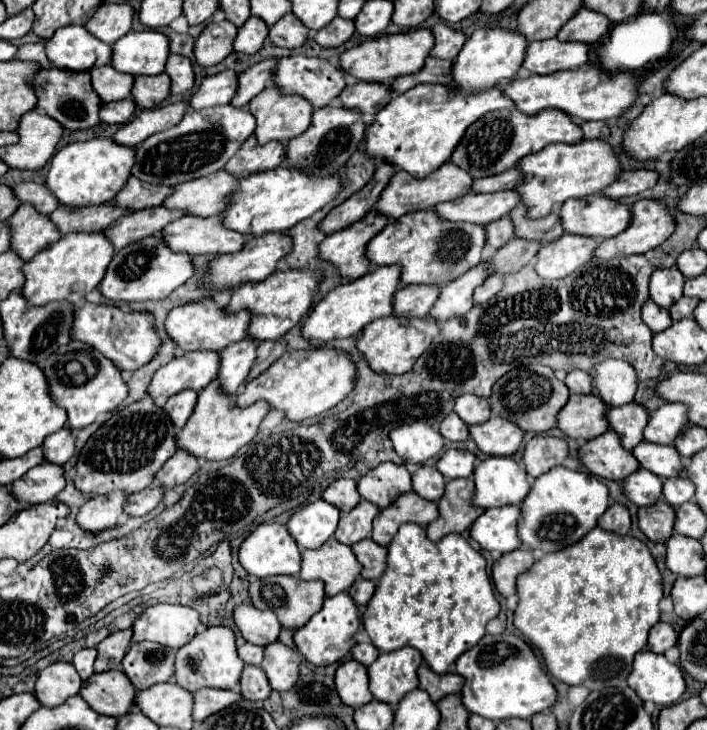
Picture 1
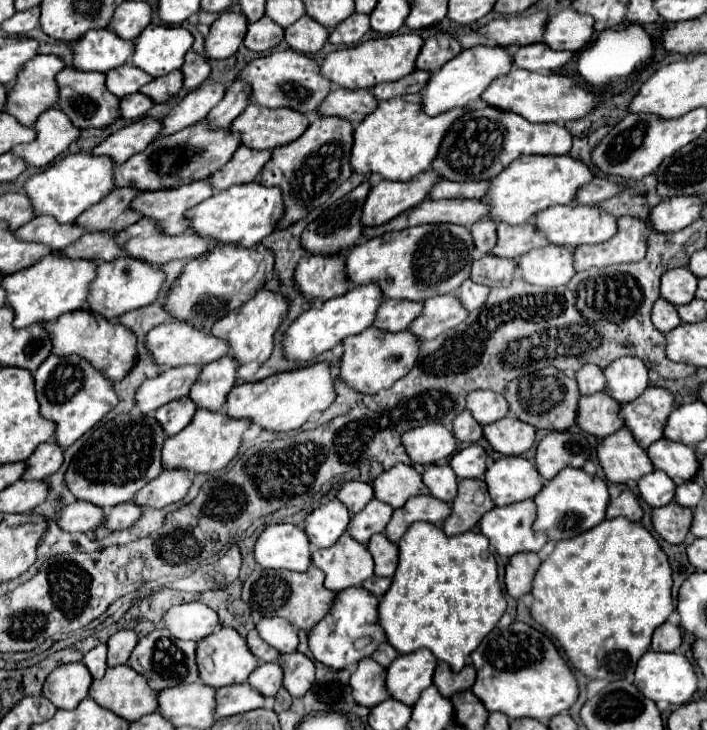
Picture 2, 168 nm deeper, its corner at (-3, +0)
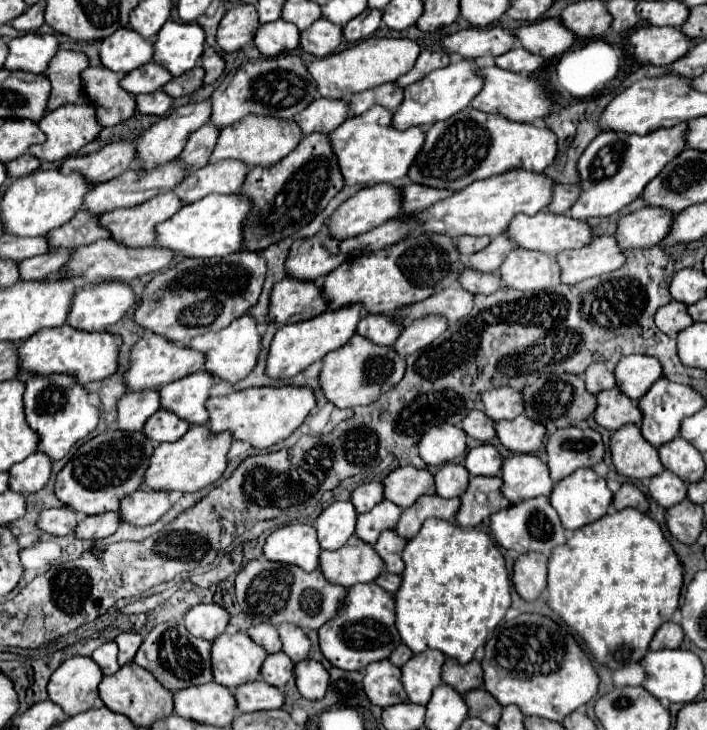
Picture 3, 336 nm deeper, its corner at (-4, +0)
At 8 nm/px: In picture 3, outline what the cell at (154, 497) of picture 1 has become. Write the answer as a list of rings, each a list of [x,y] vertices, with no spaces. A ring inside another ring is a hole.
[[[103,513],[97,517],[81,517],[75,529],[77,539],[103,539],[115,533],[121,517],[117,513]]]

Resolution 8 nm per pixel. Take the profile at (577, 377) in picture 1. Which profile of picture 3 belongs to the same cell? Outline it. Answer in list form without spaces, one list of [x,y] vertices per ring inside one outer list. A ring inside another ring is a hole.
[[[605,363],[589,365],[583,379],[585,379],[585,385],[587,385],[589,393],[599,393],[599,391],[615,387],[615,375],[613,375],[611,369],[607,369]]]

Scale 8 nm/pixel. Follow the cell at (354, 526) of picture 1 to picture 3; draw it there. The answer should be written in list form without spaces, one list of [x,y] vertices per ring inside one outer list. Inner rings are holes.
[[[383,499],[379,505],[375,505],[369,513],[357,517],[357,529],[355,535],[363,539],[369,545],[375,545],[381,531],[385,529],[395,529],[399,517],[401,517],[401,507]]]

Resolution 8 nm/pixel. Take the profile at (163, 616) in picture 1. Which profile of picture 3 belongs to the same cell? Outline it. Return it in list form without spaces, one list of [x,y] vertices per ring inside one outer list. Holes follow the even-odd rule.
[[[215,603],[195,605],[185,613],[183,623],[191,635],[213,641],[225,631],[225,627],[229,623],[229,613],[227,613],[227,609],[223,609],[221,605],[215,605]]]

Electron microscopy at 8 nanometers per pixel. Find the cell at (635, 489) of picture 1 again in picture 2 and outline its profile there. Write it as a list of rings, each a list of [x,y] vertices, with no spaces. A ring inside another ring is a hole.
[[[652,471],[638,481],[638,491],[648,505],[670,503],[674,499],[674,489],[676,489],[674,481],[662,471]]]

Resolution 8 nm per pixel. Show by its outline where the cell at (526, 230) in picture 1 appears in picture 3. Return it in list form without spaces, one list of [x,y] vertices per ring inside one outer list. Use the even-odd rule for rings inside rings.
[[[505,233],[493,237],[493,241],[479,253],[473,253],[467,263],[463,261],[465,267],[471,267],[475,271],[481,271],[481,273],[495,273],[501,265],[501,261],[505,261],[505,257],[509,255],[509,251],[513,249],[515,245],[509,241],[509,237]]]

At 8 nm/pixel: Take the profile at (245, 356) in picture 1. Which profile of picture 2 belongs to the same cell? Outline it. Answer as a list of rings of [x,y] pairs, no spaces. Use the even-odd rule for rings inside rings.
[[[228,355],[204,365],[200,379],[190,391],[190,399],[198,407],[206,407],[210,411],[222,411],[230,389],[236,385],[234,383],[236,371],[238,371],[238,365]]]

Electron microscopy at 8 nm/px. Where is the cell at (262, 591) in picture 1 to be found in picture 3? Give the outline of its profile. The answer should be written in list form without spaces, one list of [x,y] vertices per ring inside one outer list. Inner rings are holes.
[[[253,559],[239,571],[235,579],[235,595],[243,613],[257,617],[265,623],[293,623],[303,629],[319,629],[337,613],[347,595],[347,589],[343,585],[329,583],[319,569],[307,573],[295,565]]]

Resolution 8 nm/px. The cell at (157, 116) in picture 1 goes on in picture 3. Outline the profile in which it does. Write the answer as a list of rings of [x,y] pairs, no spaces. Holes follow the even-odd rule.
[[[119,141],[119,143],[109,143],[101,151],[91,155],[67,157],[61,163],[59,171],[61,173],[79,171],[79,175],[93,187],[119,177],[125,169],[131,167],[133,161],[135,161],[135,143]]]

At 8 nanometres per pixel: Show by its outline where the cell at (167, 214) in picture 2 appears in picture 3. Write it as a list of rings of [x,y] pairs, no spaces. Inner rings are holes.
[[[173,193],[157,195],[133,209],[115,209],[99,217],[99,225],[111,233],[111,239],[125,247],[151,247],[155,243],[157,223],[175,215],[183,203]]]

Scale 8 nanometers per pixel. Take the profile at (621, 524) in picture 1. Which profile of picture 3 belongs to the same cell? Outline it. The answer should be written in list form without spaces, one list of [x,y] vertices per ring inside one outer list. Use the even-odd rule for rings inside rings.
[[[623,483],[621,489],[615,493],[613,497],[613,507],[617,511],[625,509],[625,507],[635,507],[635,509],[641,509],[643,513],[649,511],[649,503],[647,503],[647,497],[643,495],[643,491],[633,485],[633,483]]]

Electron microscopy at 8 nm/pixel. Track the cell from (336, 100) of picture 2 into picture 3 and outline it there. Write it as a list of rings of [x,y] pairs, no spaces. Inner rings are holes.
[[[317,97],[307,109],[297,113],[297,117],[293,117],[293,119],[301,127],[303,135],[309,135],[309,133],[329,135],[345,119],[349,119],[349,105],[339,99]]]

